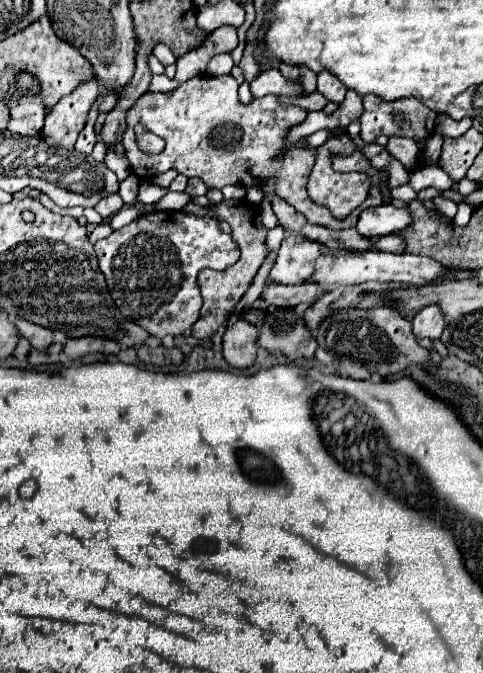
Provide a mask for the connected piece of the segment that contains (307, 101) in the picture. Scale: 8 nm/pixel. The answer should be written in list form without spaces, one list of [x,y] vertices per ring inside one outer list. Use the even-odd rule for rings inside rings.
[[[317,90],[311,92],[311,94],[307,94],[305,98],[297,98],[297,100],[293,100],[293,98],[281,98],[281,102],[283,104],[297,104],[297,106],[305,108],[307,112],[322,111],[327,103],[324,96],[317,92]]]

